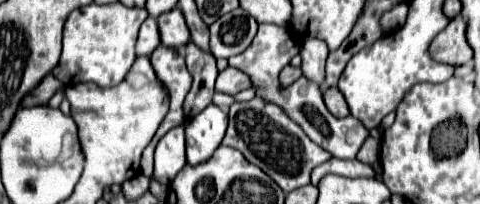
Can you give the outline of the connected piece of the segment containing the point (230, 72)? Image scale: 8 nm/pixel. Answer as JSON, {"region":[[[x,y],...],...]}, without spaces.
{"region":[[[227,67],[223,71],[219,71],[217,83],[215,83],[215,91],[219,93],[227,93],[227,95],[237,95],[243,89],[249,89],[251,81],[247,79],[247,75],[235,67]]]}

